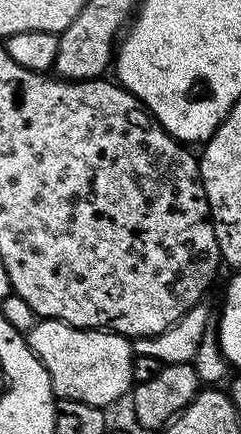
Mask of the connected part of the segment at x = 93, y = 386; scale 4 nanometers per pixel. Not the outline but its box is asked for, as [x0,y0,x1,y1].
[28,319,136,407]

